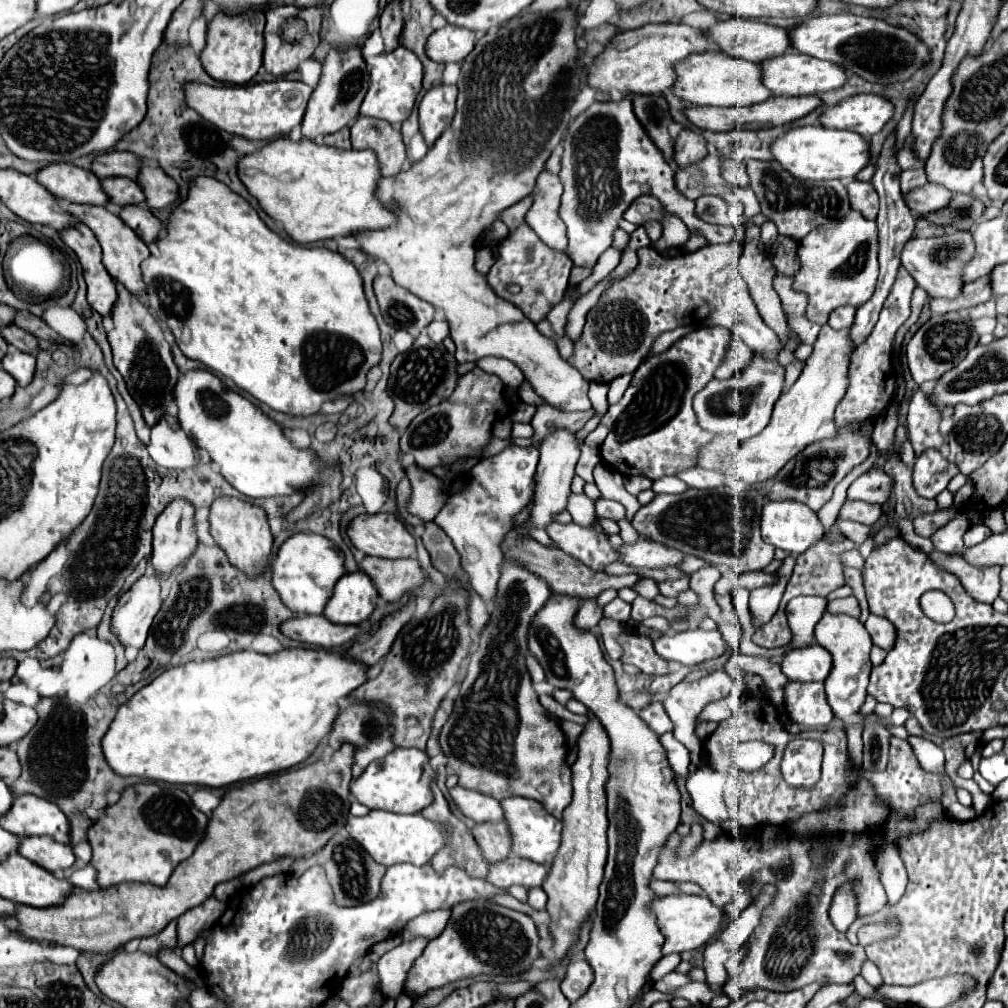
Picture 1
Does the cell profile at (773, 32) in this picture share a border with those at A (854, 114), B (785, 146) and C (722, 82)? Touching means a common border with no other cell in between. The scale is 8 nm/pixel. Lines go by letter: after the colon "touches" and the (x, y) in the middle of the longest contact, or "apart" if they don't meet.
A: apart
B: apart
C: touches (739, 57)

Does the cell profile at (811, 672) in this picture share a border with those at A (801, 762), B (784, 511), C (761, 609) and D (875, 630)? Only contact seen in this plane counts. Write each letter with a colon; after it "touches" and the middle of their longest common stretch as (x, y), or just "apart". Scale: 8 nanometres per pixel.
A: apart
B: apart
C: apart
D: apart

